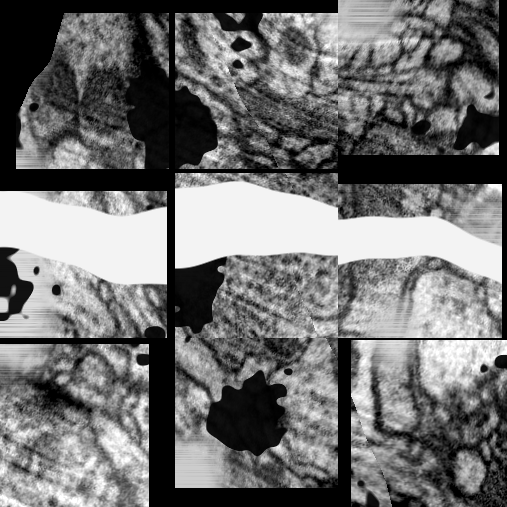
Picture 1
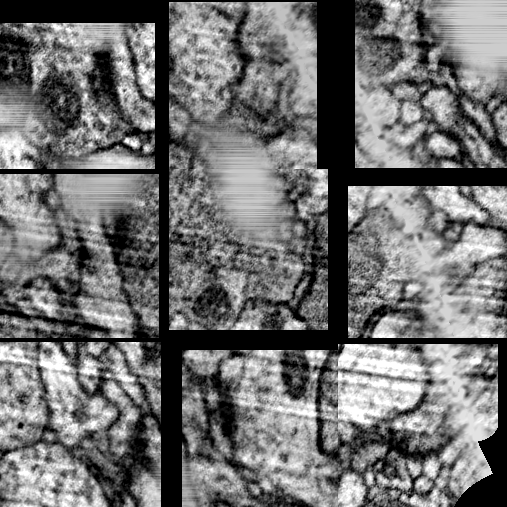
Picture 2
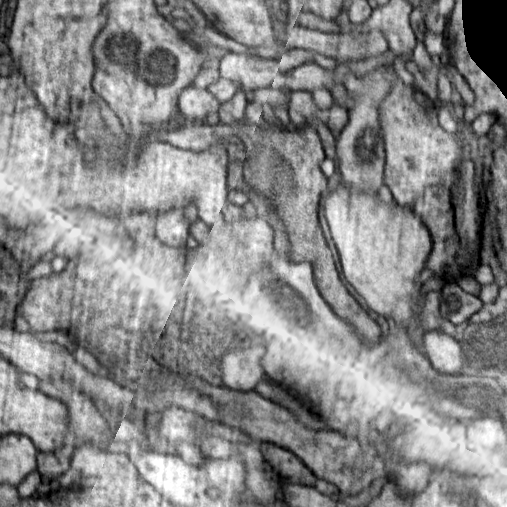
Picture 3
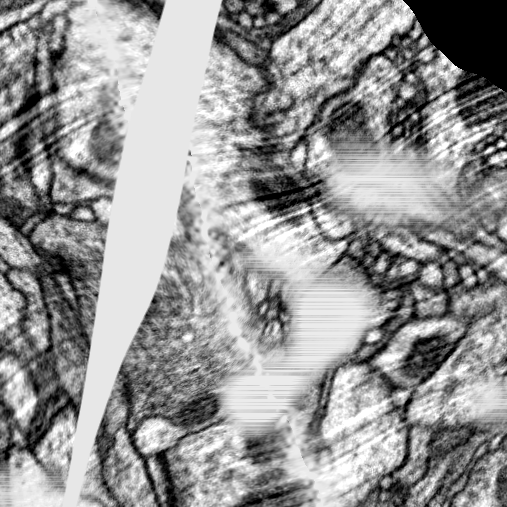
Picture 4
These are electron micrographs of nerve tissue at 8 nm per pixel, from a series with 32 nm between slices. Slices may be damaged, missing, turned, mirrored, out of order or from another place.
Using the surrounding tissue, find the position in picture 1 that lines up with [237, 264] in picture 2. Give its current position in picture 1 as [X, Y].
[298, 316]

